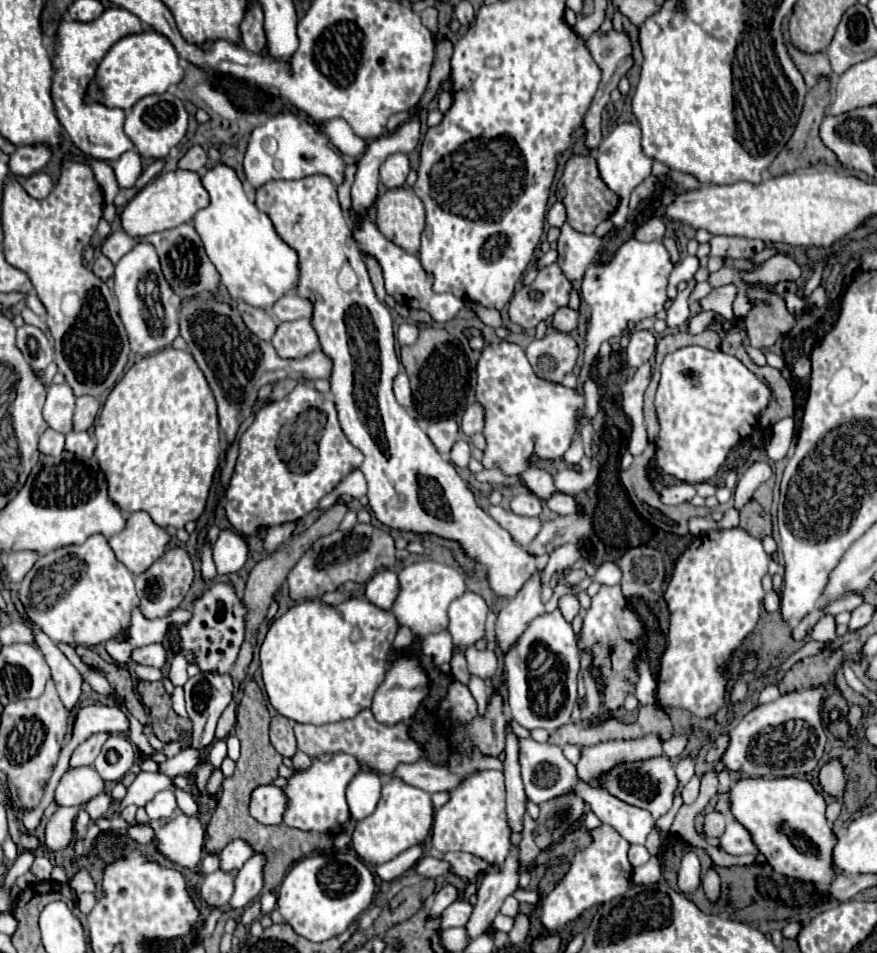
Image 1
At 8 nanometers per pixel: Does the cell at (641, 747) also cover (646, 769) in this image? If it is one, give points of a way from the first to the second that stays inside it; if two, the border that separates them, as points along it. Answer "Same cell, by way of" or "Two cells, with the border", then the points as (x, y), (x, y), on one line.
Two cells, with the border (599, 787), (599, 782), (597, 781), (599, 775), (603, 774), (603, 771), (610, 770), (616, 764), (647, 760), (664, 754)

